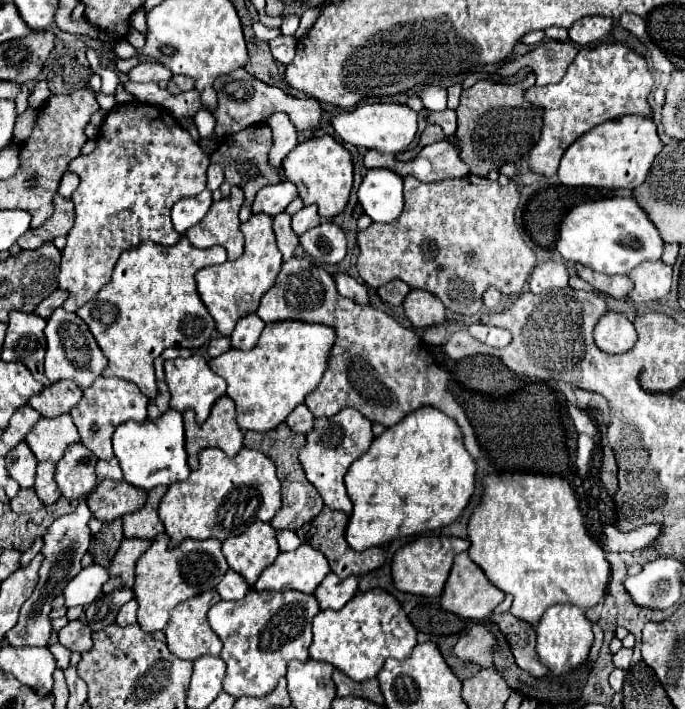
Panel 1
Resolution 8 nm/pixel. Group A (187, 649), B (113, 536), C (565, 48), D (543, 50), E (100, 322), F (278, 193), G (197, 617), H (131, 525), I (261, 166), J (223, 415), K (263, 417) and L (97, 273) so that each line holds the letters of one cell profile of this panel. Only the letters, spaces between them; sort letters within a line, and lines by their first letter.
A G
B
C D
E
F
H
I
J
K
L

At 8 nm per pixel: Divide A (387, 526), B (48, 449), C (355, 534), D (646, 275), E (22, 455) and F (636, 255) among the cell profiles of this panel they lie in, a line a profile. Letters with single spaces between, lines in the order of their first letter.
A C
B
D
E
F

